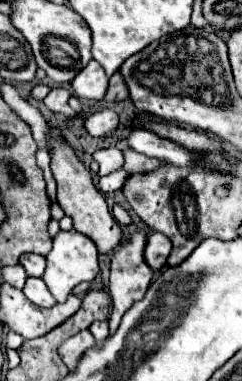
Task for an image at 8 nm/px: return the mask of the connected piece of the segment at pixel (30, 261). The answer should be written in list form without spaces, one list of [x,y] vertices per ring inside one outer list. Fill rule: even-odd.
[[[25,253],[25,255],[21,255],[19,263],[25,267],[27,275],[33,275],[33,277],[43,277],[43,271],[45,271],[45,257],[43,257],[43,255]]]

